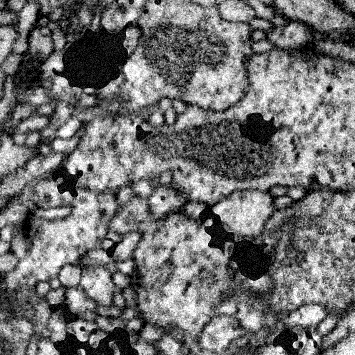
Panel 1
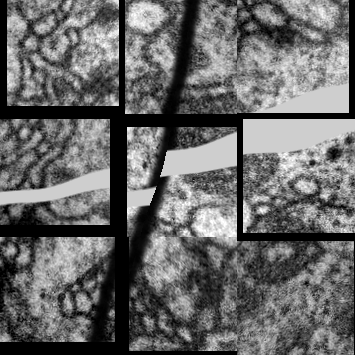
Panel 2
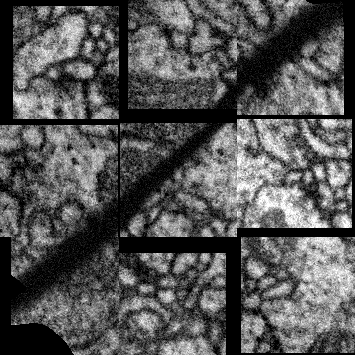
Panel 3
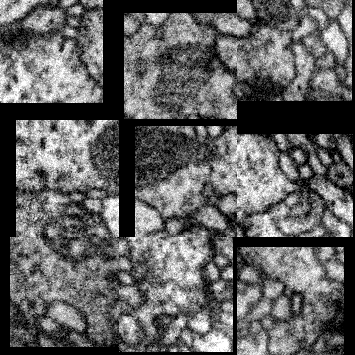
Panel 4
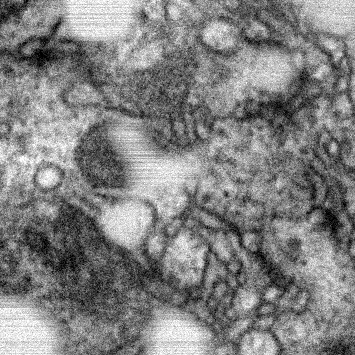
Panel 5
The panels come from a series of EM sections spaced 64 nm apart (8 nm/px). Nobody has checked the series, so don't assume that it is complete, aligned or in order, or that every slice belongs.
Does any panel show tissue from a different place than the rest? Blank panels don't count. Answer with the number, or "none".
none

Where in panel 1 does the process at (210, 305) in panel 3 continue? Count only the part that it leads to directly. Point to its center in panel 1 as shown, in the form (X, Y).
(97, 282)

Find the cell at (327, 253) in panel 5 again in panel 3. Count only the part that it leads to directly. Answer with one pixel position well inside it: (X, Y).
(334, 284)

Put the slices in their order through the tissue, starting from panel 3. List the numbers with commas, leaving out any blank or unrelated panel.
3, 5, 2, 4, 1

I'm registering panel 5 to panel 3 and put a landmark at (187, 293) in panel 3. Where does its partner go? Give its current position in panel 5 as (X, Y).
(217, 302)

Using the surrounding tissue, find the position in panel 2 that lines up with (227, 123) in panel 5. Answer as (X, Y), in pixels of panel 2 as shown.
(144, 104)

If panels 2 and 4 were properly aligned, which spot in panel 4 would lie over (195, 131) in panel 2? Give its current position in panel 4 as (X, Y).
(159, 151)

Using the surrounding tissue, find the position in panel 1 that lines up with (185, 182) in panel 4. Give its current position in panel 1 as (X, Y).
(185, 175)

